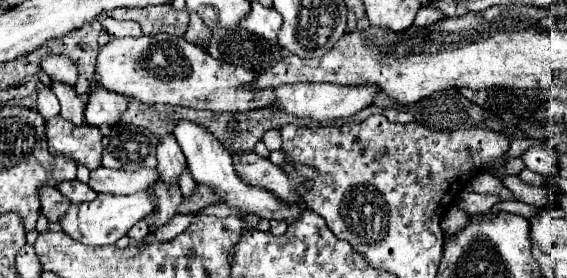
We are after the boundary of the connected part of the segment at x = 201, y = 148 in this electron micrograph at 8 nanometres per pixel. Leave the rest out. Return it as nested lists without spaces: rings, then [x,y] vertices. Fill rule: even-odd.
[[[180,122],[174,128],[174,138],[178,140],[186,160],[188,160],[188,170],[194,178],[196,184],[204,184],[208,186],[214,194],[216,194],[216,202],[218,204],[226,204],[230,208],[238,208],[242,210],[240,218],[248,218],[248,216],[264,216],[266,220],[286,220],[286,222],[294,222],[296,216],[300,216],[300,212],[304,210],[304,206],[288,206],[282,204],[280,200],[276,200],[272,194],[268,194],[262,188],[250,186],[246,184],[234,170],[232,166],[232,156],[226,148],[220,148],[220,144],[216,144],[216,140],[212,140],[212,136],[208,136],[208,132],[204,132],[202,128],[196,128],[196,124],[188,124],[188,122]]]

